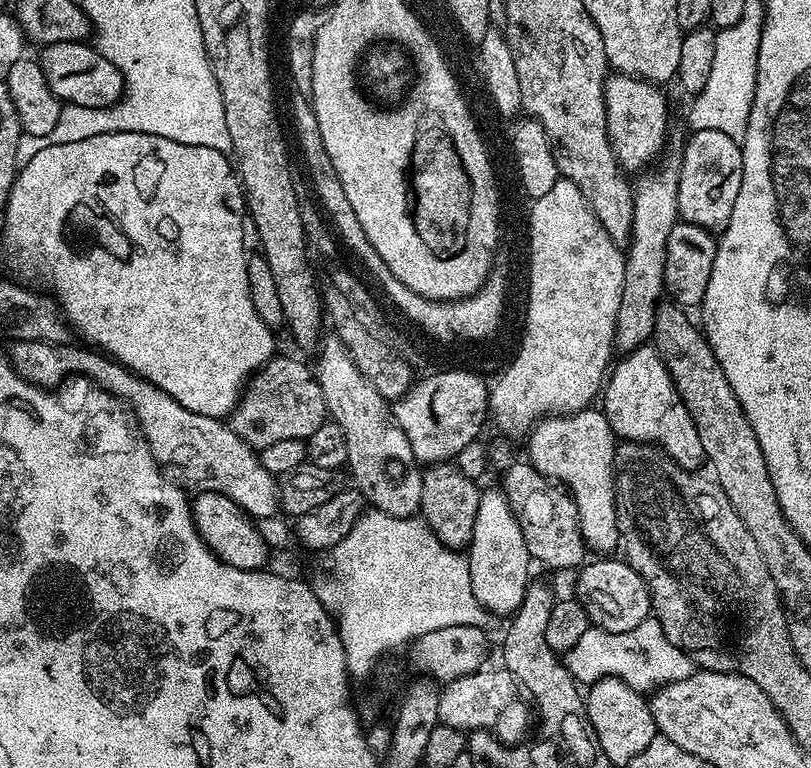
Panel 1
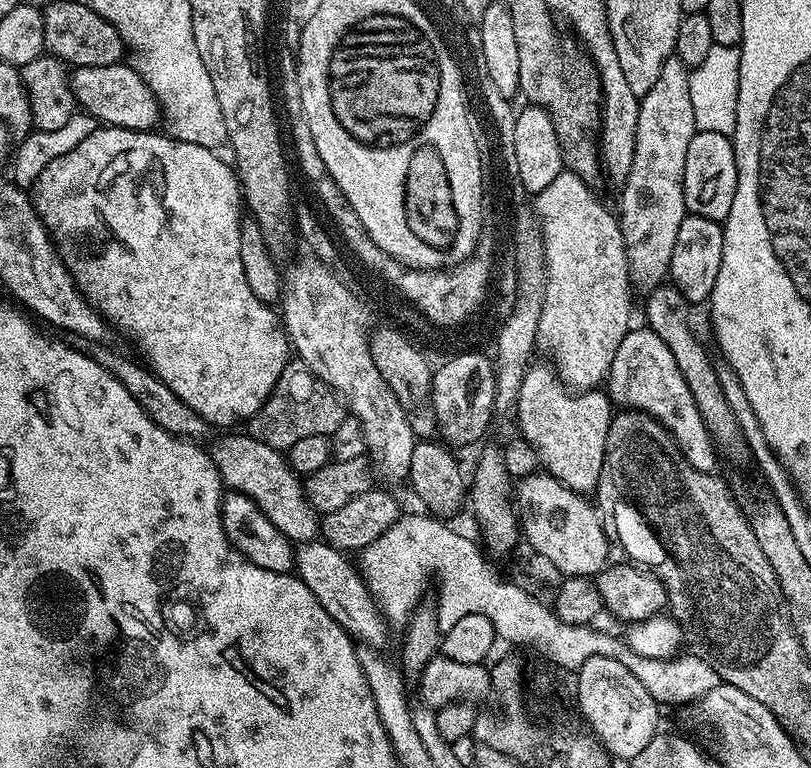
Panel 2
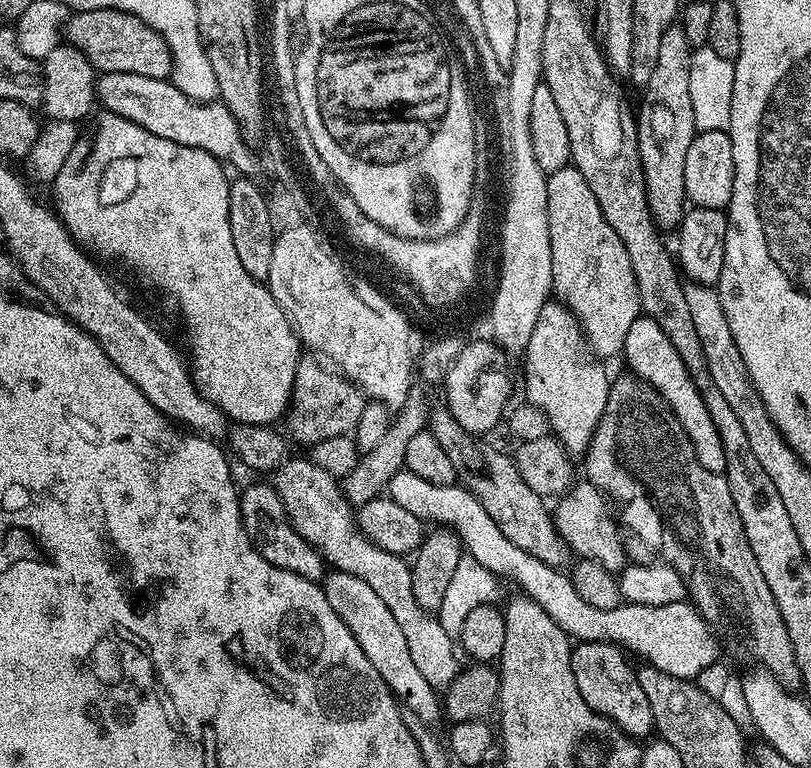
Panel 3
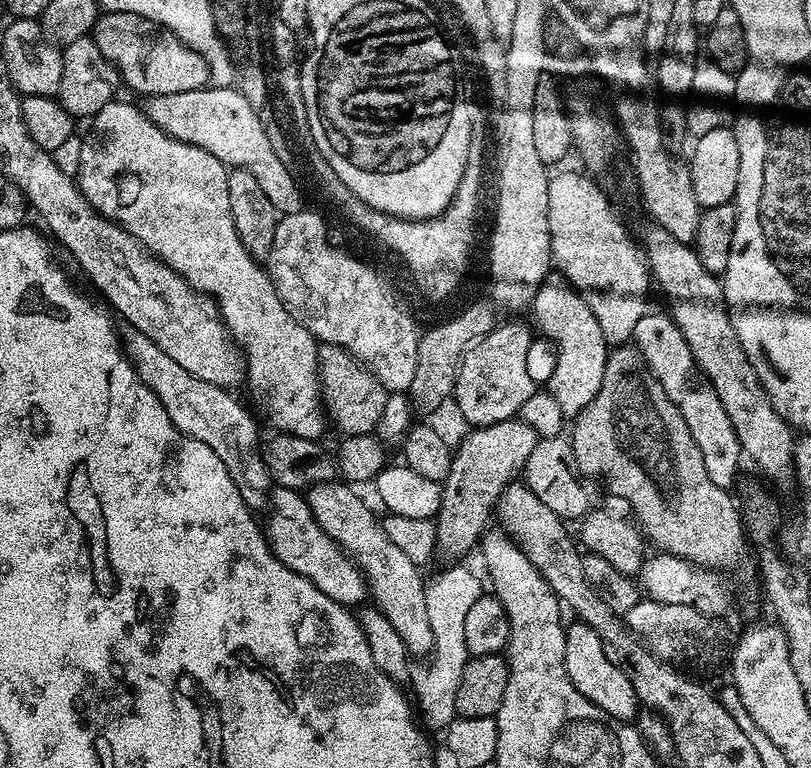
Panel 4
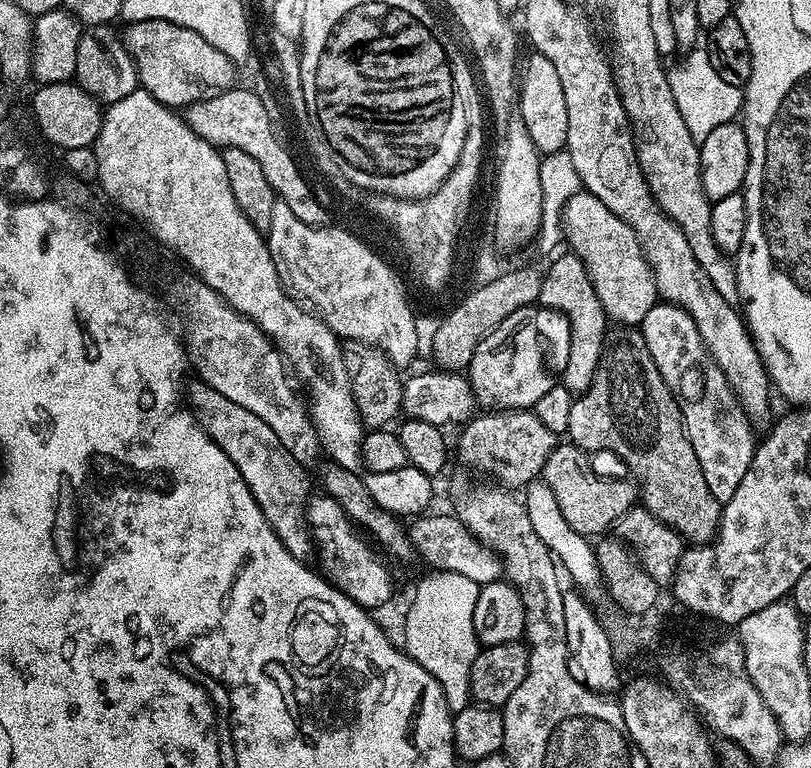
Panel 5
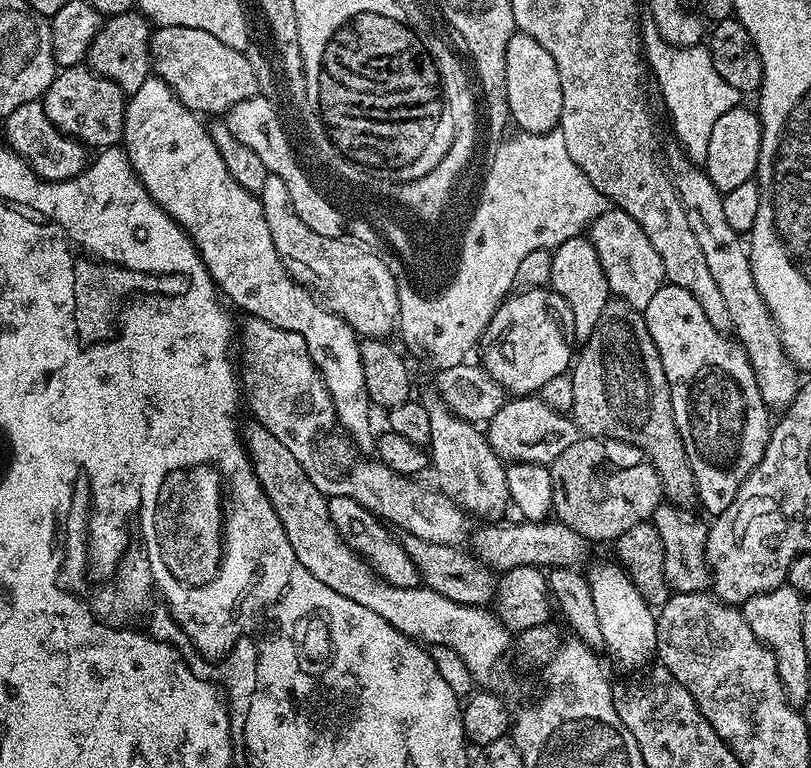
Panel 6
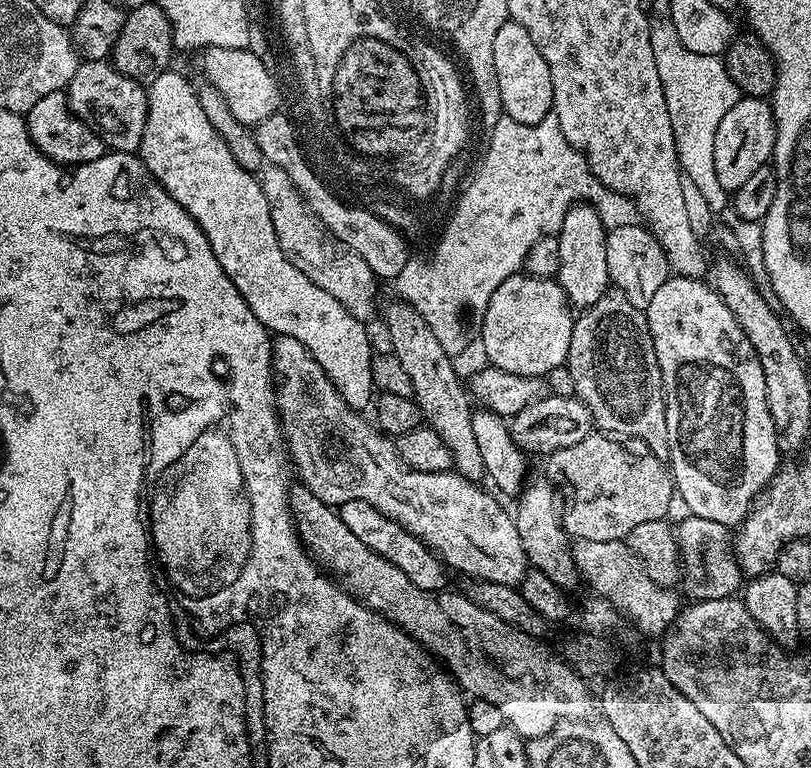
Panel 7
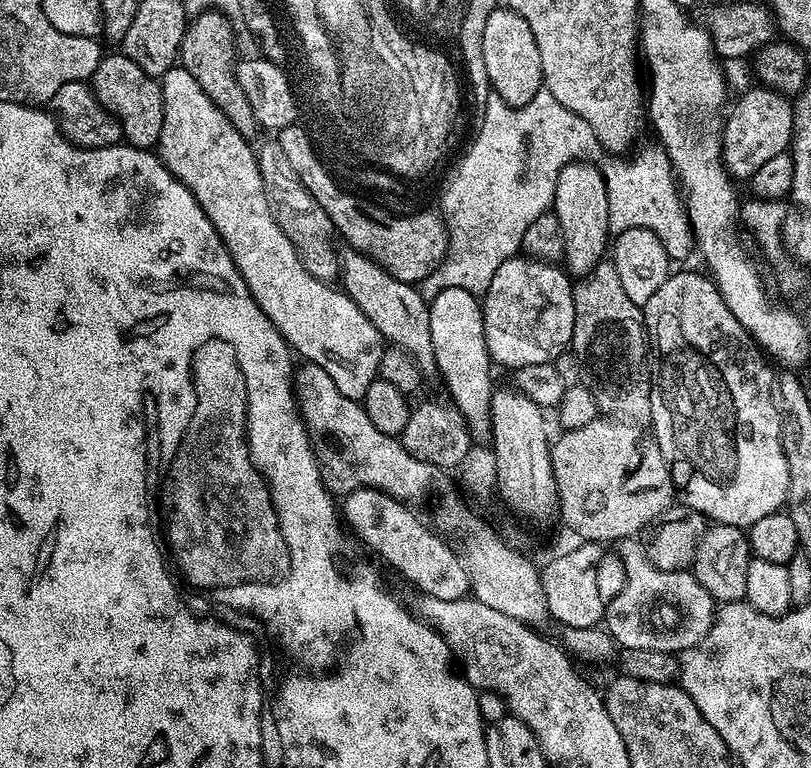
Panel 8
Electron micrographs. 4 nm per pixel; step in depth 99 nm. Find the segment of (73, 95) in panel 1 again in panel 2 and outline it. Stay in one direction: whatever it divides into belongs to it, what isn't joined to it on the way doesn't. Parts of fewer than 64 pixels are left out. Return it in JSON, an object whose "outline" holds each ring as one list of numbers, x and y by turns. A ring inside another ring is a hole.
{"outline":[[131,63,73,67,70,72,70,83,77,105,101,125,146,132,155,129,159,120,161,123,160,101,156,99,150,86,146,86,146,82]]}

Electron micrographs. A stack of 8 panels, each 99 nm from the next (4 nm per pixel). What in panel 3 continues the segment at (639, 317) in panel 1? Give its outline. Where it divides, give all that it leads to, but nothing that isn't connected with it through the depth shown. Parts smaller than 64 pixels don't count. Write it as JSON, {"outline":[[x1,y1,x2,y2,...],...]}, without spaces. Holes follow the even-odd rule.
{"outline":[[679,22,672,23,662,34,662,42,658,42,658,66,654,66,654,74,650,82,643,89,644,105,638,108,638,150,644,171,644,185,646,198,652,221,657,229,679,229,686,211,686,154,690,150,690,142,696,137,696,123,694,122,694,106,690,106,690,58,693,54,692,43,686,38]]}

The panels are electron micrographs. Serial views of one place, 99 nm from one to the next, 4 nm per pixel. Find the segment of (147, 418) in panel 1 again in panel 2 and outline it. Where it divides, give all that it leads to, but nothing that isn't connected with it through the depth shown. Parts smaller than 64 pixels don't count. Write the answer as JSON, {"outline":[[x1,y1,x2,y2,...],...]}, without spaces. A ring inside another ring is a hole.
{"outline":[[232,434,221,435,224,437,213,448,210,448,210,455,220,475,221,485,225,489,241,492,250,497,262,510,262,514,266,514,266,518,270,518,270,522,274,522,274,526,278,526,278,530,282,530,282,534,287,540,293,542,315,541,318,536,318,513,305,500,301,477,299,475,296,477,292,473,291,466,284,461,285,453,279,448,266,446,247,434,241,434,241,436,228,435]]}

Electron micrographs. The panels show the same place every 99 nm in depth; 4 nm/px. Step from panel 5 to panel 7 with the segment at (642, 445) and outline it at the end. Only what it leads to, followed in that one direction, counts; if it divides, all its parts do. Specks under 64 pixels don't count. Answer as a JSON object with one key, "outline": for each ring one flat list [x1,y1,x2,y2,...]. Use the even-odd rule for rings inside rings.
{"outline":[[609,290,598,298,589,308,583,309,575,317,570,334,570,350,566,361,570,374,576,383,576,396,588,408,592,423,601,433,616,438,629,436,641,440,649,453,661,458,668,454,668,435,666,434,666,402,662,370,654,350,654,338,650,334,648,313,634,306,626,294]]}

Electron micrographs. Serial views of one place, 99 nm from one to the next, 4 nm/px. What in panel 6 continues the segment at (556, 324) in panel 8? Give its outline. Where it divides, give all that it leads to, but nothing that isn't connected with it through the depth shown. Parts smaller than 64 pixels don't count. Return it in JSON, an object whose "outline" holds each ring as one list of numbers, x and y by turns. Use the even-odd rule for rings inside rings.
{"outline":[[525,288,509,295,492,315,478,345,482,367,505,393,513,397,531,397,539,393,550,378,565,375,573,363,574,348,568,345,563,330,548,313,547,295,549,293,544,288]]}

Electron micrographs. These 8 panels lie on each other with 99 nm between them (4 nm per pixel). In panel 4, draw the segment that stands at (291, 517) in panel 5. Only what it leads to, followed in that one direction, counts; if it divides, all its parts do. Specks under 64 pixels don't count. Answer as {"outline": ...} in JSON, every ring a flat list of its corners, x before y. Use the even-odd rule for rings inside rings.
{"outline":[[128,326,125,329,122,332,124,355,134,365,142,382,154,390,166,414,170,414,170,422,174,422,176,429,184,436,210,446,210,450,222,458,230,475,242,482,249,493,262,491,268,484,270,469,263,459,255,460,248,453,262,448,255,418,232,397,233,393,229,389,202,382,202,378,194,378,194,374,174,362,174,358,170,358,170,354,166,354,158,342,150,342,150,338,146,338,146,334,137,328]]}

